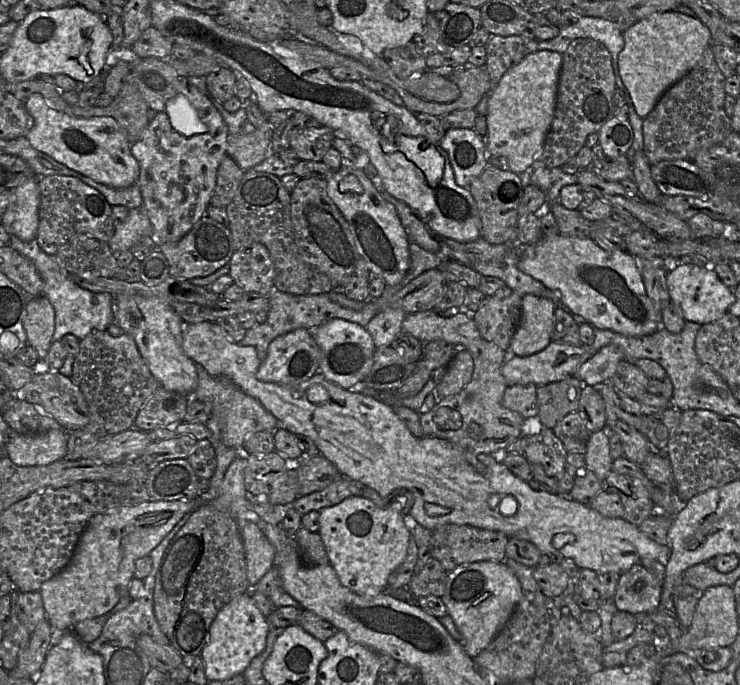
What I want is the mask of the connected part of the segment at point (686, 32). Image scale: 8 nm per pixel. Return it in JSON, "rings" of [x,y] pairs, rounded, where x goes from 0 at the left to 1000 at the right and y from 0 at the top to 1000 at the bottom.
{"rings":[[[914,16],[884,19],[862,29],[842,47],[843,70],[835,82],[835,102],[859,165],[872,172],[886,155],[893,140],[949,88],[951,76],[962,67],[959,44],[943,28]]]}

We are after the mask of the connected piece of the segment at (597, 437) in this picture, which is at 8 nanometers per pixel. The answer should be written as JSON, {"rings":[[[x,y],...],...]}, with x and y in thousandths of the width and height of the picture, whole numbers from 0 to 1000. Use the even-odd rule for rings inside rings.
{"rings":[[[820,626],[800,631],[789,661],[792,682],[815,704],[827,688],[828,669],[824,663],[823,631]]]}

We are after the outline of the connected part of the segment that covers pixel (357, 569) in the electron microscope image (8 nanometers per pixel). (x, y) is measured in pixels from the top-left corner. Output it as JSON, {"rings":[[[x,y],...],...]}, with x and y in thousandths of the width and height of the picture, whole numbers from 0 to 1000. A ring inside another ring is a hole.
{"rings":[[[541,721],[536,731],[512,740],[492,726],[477,724],[461,734],[431,746],[431,774],[445,823],[451,829],[461,853],[474,864],[491,872],[507,872],[522,864],[526,841],[547,818],[555,787],[555,775],[547,765],[547,753],[555,739],[555,723]]]}

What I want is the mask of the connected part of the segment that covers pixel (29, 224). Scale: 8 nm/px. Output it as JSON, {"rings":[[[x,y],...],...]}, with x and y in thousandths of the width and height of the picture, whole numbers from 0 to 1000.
{"rings":[[[47,257],[15,277],[15,293],[1,326],[14,343],[42,352],[51,336],[53,299],[54,279]]]}

